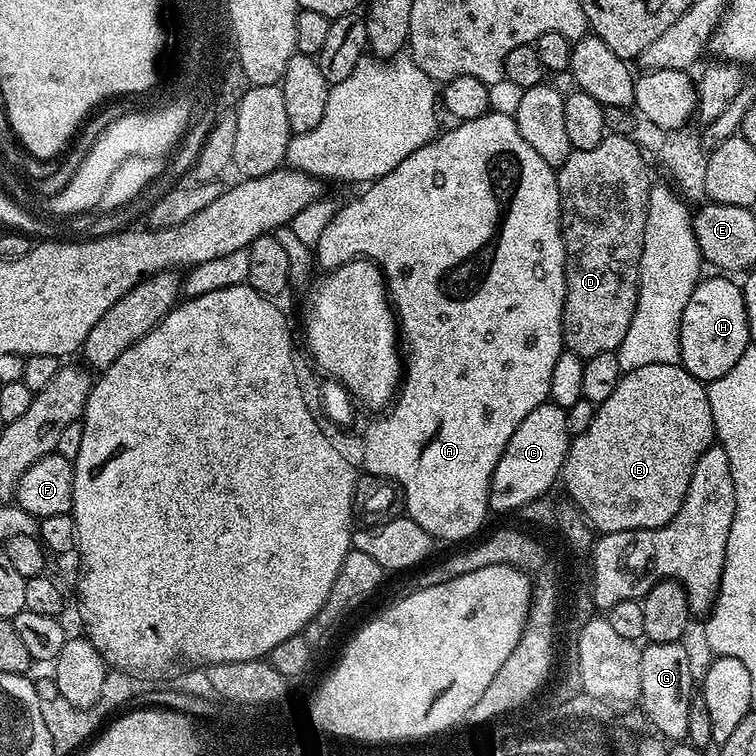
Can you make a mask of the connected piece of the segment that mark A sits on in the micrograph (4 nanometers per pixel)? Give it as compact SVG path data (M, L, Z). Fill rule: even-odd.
M489 110L478 118L459 121L459 123L452 127L456 128L450 129L449 132L441 131L435 139L432 139L420 149L414 150L408 158L398 163L398 166L396 166L394 170L390 170L384 177L378 177L371 181L371 183L363 189L365 192L362 193L361 196L354 197L349 204L341 203L339 207L337 207L334 218L330 218L330 226L326 226L326 230L322 230L322 238L318 238L318 242L314 245L315 263L317 260L317 262L324 267L324 270L339 268L340 265L346 262L363 258L365 260L371 260L373 264L376 264L384 275L384 282L388 289L388 298L398 317L398 328L402 333L403 343L406 345L406 367L402 372L402 383L397 391L396 399L392 401L387 411L381 415L385 416L382 417L381 420L374 421L373 424L369 426L368 433L364 436L363 471L369 476L384 476L386 479L394 481L396 485L400 487L403 495L408 519L418 522L418 526L422 526L422 530L426 530L428 535L436 542L440 542L440 540L471 541L473 539L471 536L483 526L484 519L490 516L488 491L490 490L492 475L494 474L494 466L498 466L498 458L502 458L502 450L506 450L506 442L510 442L510 434L514 434L514 430L518 430L518 425L522 423L522 418L526 418L526 414L530 414L530 410L534 410L539 404L549 403L550 377L554 370L554 362L558 362L560 353L565 351L564 291L566 290L566 278L564 277L564 239L562 238L562 226L560 225L560 195L558 194L558 182L556 181L557 169L550 167L549 164L526 143L526 138L522 138L522 134L518 134L515 119L506 114Z

